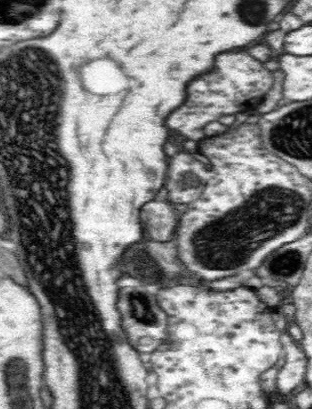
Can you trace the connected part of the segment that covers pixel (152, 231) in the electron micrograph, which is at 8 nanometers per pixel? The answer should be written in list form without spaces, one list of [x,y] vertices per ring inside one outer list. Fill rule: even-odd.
[[[151,201],[142,207],[141,220],[147,227],[148,239],[158,243],[166,243],[174,240],[174,233],[179,222],[179,213],[173,209],[169,201]],[[156,227],[160,231],[156,231]]]

